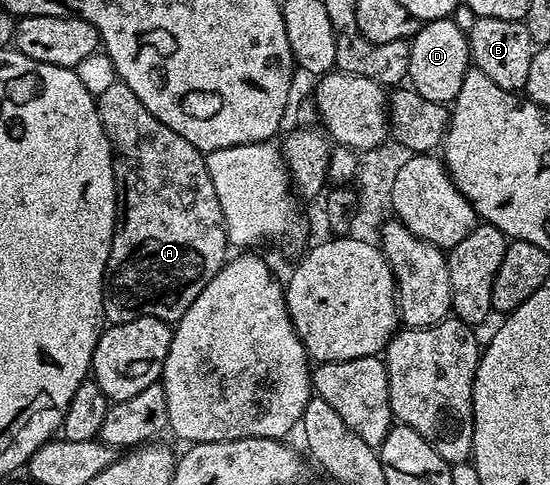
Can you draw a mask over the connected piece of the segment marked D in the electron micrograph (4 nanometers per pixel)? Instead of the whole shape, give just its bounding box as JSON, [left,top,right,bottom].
[407,18,470,104]

